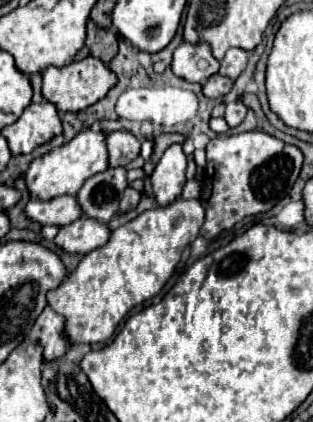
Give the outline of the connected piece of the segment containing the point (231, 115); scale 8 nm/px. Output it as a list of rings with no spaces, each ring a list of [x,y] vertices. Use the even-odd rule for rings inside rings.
[[[233,101],[227,103],[227,111],[225,111],[225,121],[229,123],[229,127],[237,127],[247,115],[247,107],[241,101]]]

